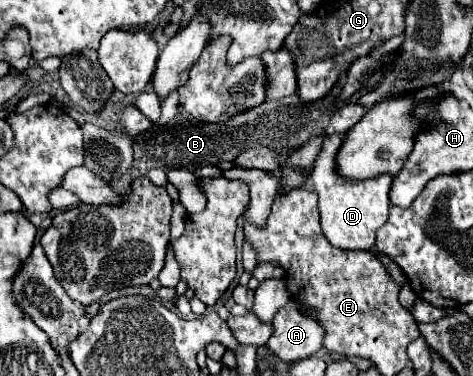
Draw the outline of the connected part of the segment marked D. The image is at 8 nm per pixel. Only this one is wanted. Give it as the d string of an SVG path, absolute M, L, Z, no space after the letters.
M324 134L320 154L314 162L314 172L310 176L314 190L318 192L318 208L322 218L322 230L336 248L344 250L370 250L374 246L376 230L386 224L390 212L390 186L392 176L380 174L368 180L342 178L336 166L336 154L344 142L346 134Z

